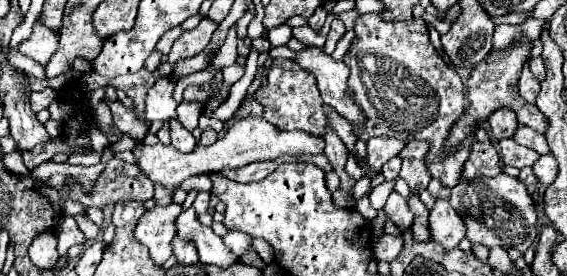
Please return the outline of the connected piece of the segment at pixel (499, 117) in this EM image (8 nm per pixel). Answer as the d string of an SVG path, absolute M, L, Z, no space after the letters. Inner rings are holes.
M497 109L491 117L489 117L489 127L493 137L505 139L505 137L513 137L517 125L515 125L515 113L511 109Z

